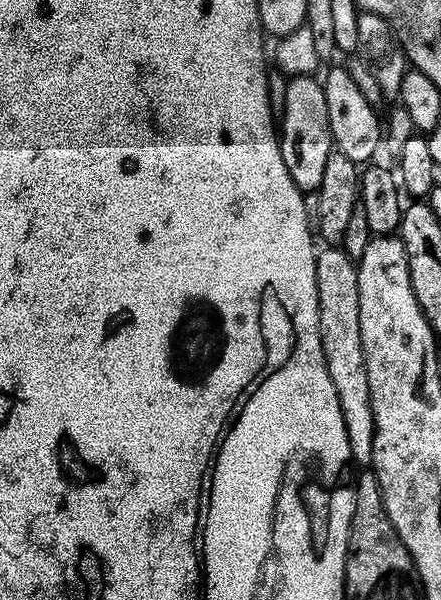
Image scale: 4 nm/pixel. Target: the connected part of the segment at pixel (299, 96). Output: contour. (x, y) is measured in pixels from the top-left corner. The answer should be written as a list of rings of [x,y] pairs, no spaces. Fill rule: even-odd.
[[[290,76],[287,80],[287,103],[279,119],[279,140],[283,163],[302,194],[317,190],[323,183],[327,155],[335,151],[331,119],[327,119],[327,95],[316,76]]]

